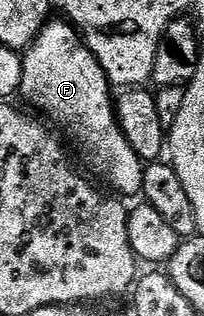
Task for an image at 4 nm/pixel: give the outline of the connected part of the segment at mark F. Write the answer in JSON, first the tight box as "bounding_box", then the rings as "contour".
{"bounding_box":[21,20,144,194],"contour":[[[62,20],[47,21],[33,45],[25,50],[21,96],[43,109],[51,122],[67,125],[71,135],[82,144],[83,151],[94,160],[95,167],[115,185],[113,188],[119,194],[141,194],[144,162],[136,155],[118,123],[116,101],[113,96],[110,98],[110,80],[81,33],[69,20]]]}

